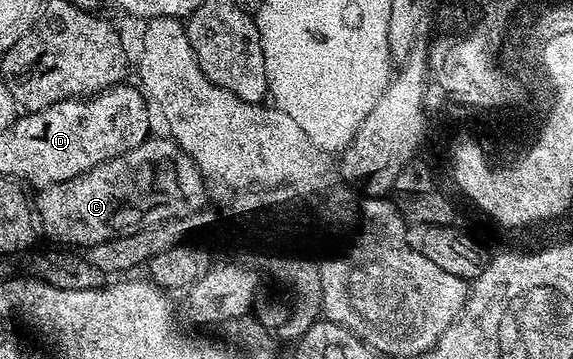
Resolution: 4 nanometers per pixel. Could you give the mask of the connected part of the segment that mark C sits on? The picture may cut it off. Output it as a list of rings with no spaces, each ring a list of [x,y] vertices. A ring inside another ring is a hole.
[[[148,136],[137,148],[113,160],[97,164],[97,168],[89,168],[89,172],[73,180],[42,187],[38,191],[39,199],[36,197],[33,202],[38,221],[41,223],[42,237],[44,234],[51,241],[48,243],[58,244],[63,248],[90,248],[107,242],[110,238],[118,238],[120,234],[132,234],[134,230],[143,230],[165,220],[184,218],[187,214],[195,214],[204,209],[208,205],[208,187],[203,175],[195,166],[195,161],[179,148],[174,138],[155,137]]]

